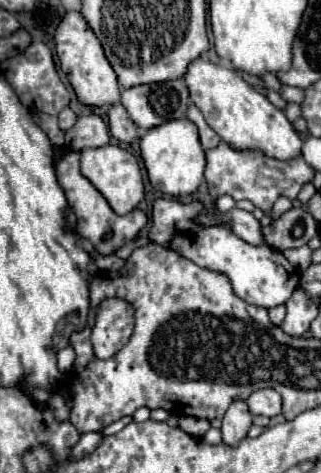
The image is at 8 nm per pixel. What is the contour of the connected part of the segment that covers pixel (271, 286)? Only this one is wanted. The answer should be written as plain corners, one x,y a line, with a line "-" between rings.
160,198
154,202
152,230
148,238
164,248
184,252
184,258
190,258
194,264
206,270
224,274
230,280
234,294
246,300
248,304
262,306
262,308
274,308
274,306
286,304
292,292
300,284
300,272
292,268
278,250
266,244
250,246
242,238
234,236
228,226
210,226
210,228
198,226
194,218
198,212
204,212
204,210
208,208
202,206
200,202
182,204
178,200

